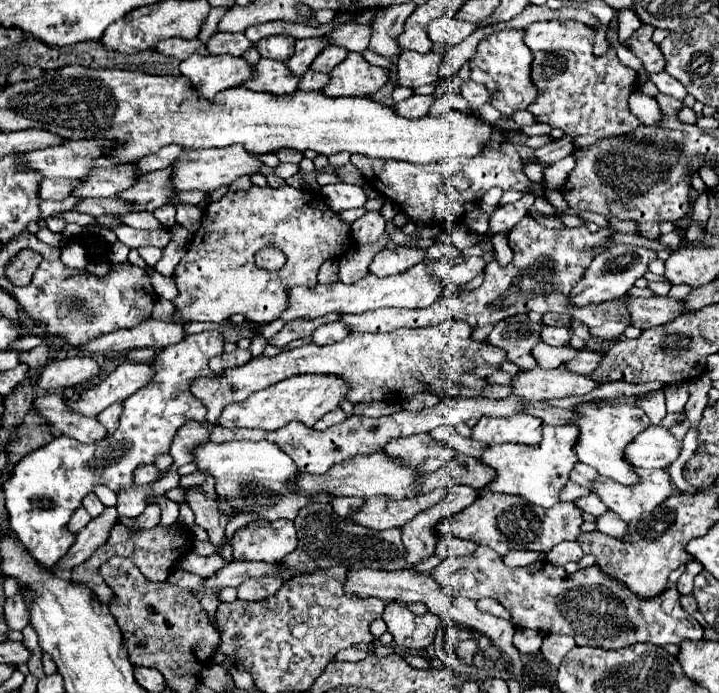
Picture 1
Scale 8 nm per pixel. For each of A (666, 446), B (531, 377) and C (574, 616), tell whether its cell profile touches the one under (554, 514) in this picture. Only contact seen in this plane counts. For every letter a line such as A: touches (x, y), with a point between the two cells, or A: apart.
A: apart
B: apart
C: touches (491, 548)

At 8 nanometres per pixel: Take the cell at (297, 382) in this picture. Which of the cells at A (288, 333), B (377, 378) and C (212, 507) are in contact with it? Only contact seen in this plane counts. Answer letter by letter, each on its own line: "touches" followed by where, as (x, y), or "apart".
A: apart
B: touches (288, 378)
C: apart

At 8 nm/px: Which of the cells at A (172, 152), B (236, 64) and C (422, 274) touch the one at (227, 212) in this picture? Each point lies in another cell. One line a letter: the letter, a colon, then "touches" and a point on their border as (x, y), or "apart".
A: apart
B: apart
C: touches (290, 294)

